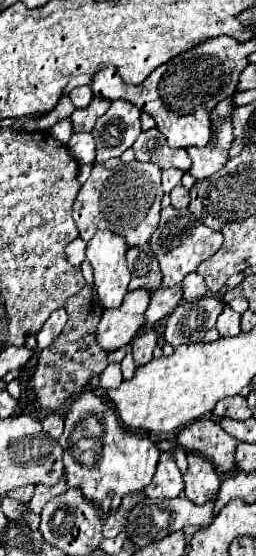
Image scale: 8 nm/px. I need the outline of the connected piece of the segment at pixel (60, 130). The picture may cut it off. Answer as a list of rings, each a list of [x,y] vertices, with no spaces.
[[[62,118],[58,124],[54,124],[54,126],[50,128],[50,134],[52,134],[56,140],[60,140],[62,144],[66,144],[66,142],[70,140],[70,136],[74,134],[74,130],[72,130],[72,126],[70,126],[70,118]]]

